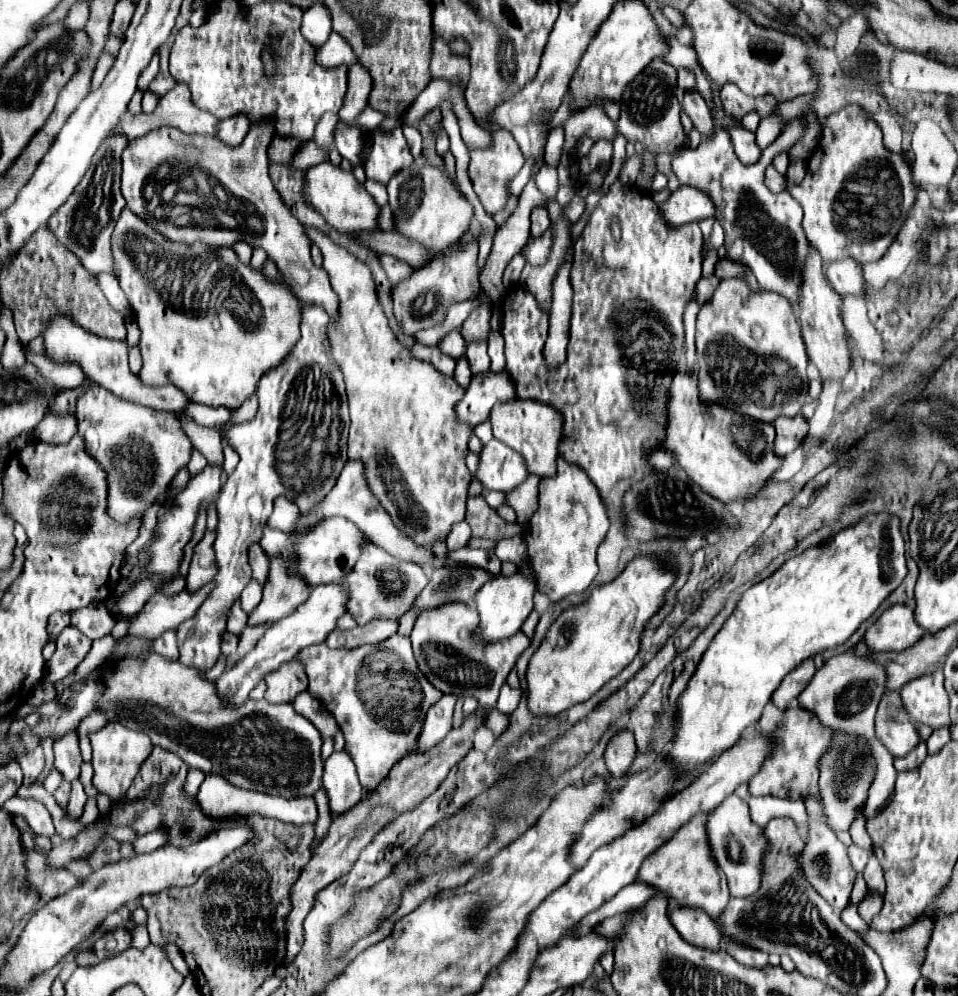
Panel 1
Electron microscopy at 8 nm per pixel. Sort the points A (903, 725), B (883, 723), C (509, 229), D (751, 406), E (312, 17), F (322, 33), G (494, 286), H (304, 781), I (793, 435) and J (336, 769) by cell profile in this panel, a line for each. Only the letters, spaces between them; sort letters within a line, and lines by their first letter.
A B
C G
D
E F
H
I
J

